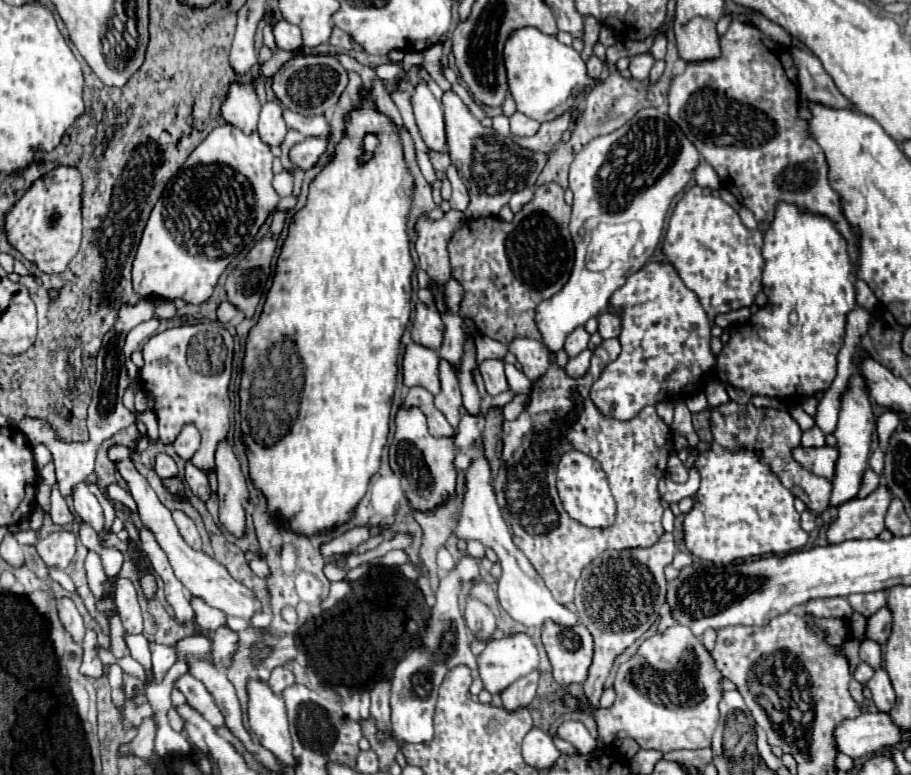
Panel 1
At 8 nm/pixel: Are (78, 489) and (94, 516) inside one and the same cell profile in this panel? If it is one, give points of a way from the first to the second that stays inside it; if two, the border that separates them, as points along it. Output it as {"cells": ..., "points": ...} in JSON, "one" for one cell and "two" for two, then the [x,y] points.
{"cells":"one","points":[[95,510]]}

